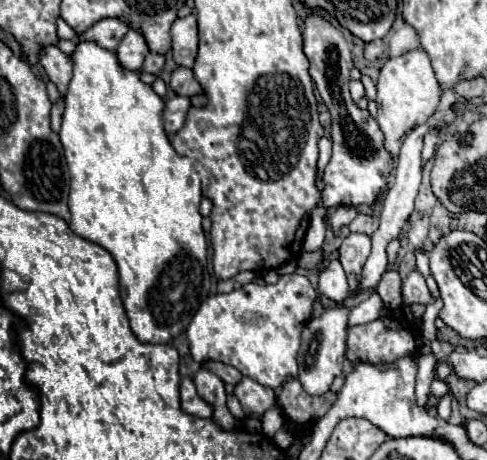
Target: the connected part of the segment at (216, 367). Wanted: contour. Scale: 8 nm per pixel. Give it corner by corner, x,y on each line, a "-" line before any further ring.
206,361
202,367
206,367
208,371
212,371
214,375
218,375
226,385
236,385
236,383
240,383
240,379
242,379
242,373
236,369
236,367
232,367
232,365
224,365
224,363
220,363
220,361

